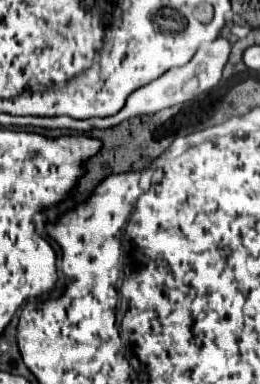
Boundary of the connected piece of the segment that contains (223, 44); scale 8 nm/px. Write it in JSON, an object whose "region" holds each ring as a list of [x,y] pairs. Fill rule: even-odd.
{"region":[[[217,37],[215,41],[211,43],[205,43],[197,49],[195,57],[183,65],[183,67],[175,67],[167,73],[163,73],[159,79],[143,85],[139,91],[133,91],[129,97],[127,97],[127,103],[123,107],[123,111],[119,111],[117,115],[113,117],[107,117],[107,127],[115,127],[119,125],[121,121],[127,121],[131,117],[141,117],[141,115],[153,115],[165,107],[173,107],[177,103],[185,103],[209,89],[213,89],[219,79],[221,79],[221,71],[223,71],[223,65],[227,63],[227,57],[229,57],[229,51],[231,51],[231,45],[227,39],[223,37]]]}

